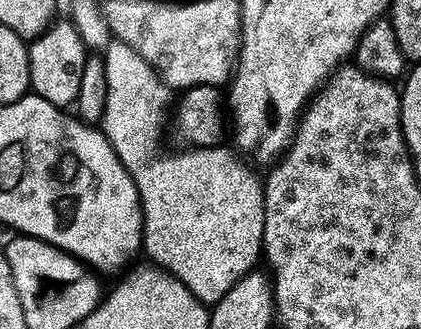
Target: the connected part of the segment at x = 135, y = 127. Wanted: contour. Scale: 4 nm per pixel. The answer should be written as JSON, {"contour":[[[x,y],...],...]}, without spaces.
{"contour":[[[121,51],[119,53],[106,53],[105,71],[107,72],[107,101],[104,104],[104,116],[101,121],[101,131],[105,138],[112,145],[116,155],[119,156],[120,162],[128,170],[128,174],[132,176],[133,181],[137,184],[137,191],[141,194],[141,213],[143,215],[143,250],[144,253],[149,253],[154,263],[160,266],[163,270],[168,270],[169,273],[176,276],[176,278],[183,283],[186,288],[195,295],[200,302],[206,304],[214,304],[228,292],[231,287],[236,284],[245,274],[248,274],[258,264],[259,259],[263,254],[263,247],[261,244],[261,237],[263,236],[263,224],[265,223],[265,192],[263,189],[262,179],[256,178],[243,163],[242,159],[238,157],[232,149],[223,150],[224,148],[212,149],[196,149],[185,148],[182,149],[182,154],[165,154],[159,158],[159,146],[161,144],[161,136],[163,134],[163,126],[167,124],[167,117],[171,106],[169,102],[169,95],[171,95],[168,86],[161,80],[159,75],[151,68],[145,66],[143,70],[133,72],[127,70],[127,64],[130,53],[128,51]]]}

